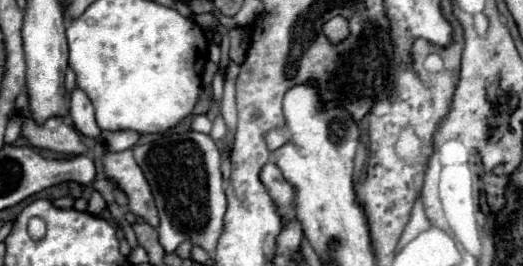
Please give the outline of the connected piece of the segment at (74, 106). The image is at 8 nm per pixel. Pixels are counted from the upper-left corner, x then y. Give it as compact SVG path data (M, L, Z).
M75 88L71 94L69 94L69 116L73 120L73 126L83 134L83 136L89 136L89 138L97 138L101 132L99 132L99 126L95 122L95 116L93 116L93 104L91 100L87 98L87 94L79 88Z

